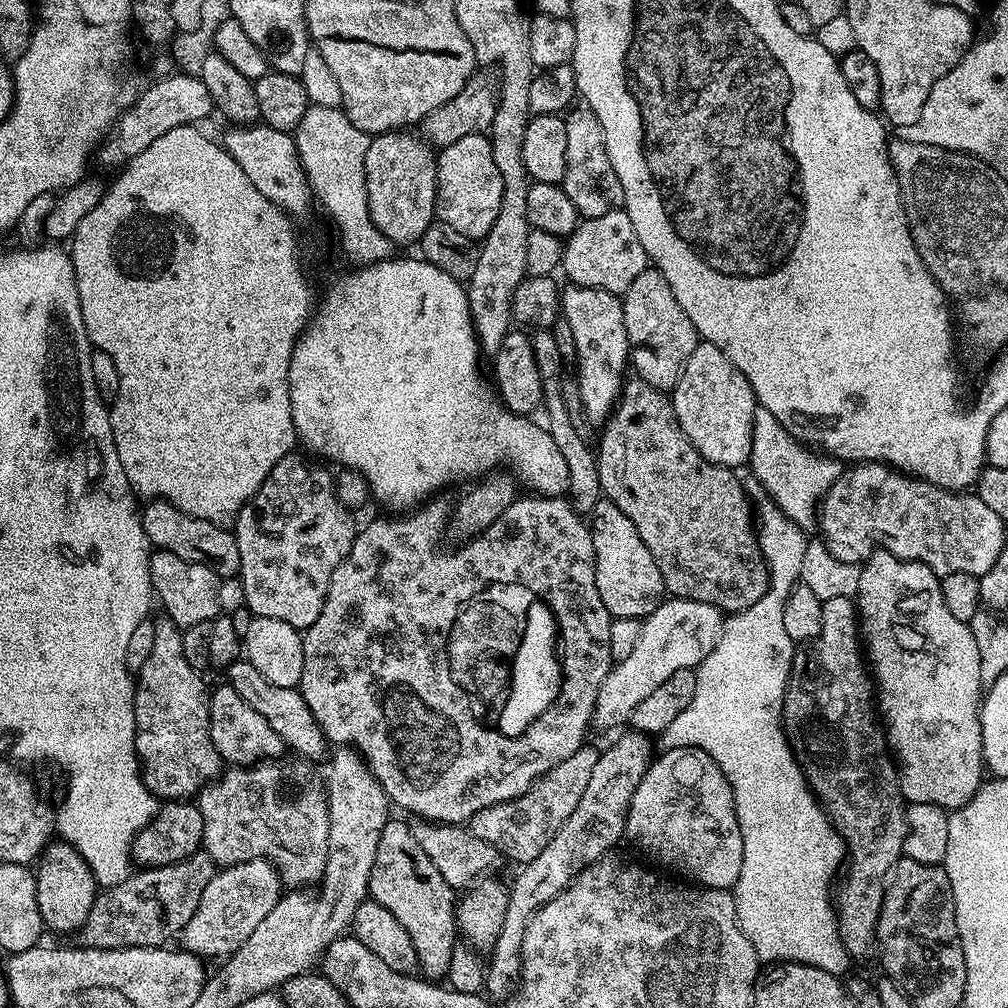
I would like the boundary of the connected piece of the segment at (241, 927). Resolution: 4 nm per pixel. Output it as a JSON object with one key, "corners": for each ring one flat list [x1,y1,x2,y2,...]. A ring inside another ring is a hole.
{"corners":[[267,858,247,860,241,864,230,864,221,867,214,878,210,878,198,910,190,918,182,933,183,947,201,957,220,956,227,958,250,938,258,922,274,910,282,895,282,876,275,864]]}

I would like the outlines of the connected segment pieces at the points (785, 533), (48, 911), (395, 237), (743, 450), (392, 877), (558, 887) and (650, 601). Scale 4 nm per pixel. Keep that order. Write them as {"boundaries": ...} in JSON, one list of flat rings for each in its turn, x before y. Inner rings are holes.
{"boundaries":[[[754,478,747,481,746,491,749,497,761,496,760,505,757,503,754,508,754,523,760,549,768,564,768,589,758,602,754,602,754,606,733,612,725,619,724,631,720,633,714,650,710,650,699,668,695,669,696,685,690,706,686,706,686,710,682,710,682,714,678,714,678,718,674,718,674,722,659,733,658,744,660,740,659,747,664,750,701,748,714,758,714,762,718,762,730,782,738,826,742,830,742,874,738,874,738,882,731,889,731,894,738,914,738,926,742,926,742,934,750,938,750,946,754,946,757,958,761,962,818,966,818,970,843,977,850,957,842,940,830,889,846,860,844,839,808,785,808,779,788,745,782,719,784,691,794,651,794,642,790,634,786,634,782,610,788,595,801,583,800,571,810,540,805,529,799,528,765,494,762,485]],[[49,843,38,861,35,874,38,910,42,914,45,929,49,933,77,933,88,921,88,915,98,895,96,879,90,866,82,858,82,854,78,854,78,850,72,844]],[[412,130,381,132,368,141,366,198,374,226,393,246,415,245,436,216,436,157,423,135]],[[697,343,694,354,686,358,686,366,670,395,682,434,690,438,702,458,733,470,739,469,739,464,748,464,754,410,758,407,756,395,742,370,738,370,718,346]],[[396,818,389,819,382,830,378,854,374,854,374,870,370,870,368,896,376,900,378,906,386,906,386,910,398,918,406,934,410,934,410,942,418,954,419,971,433,982,443,981,448,974,450,954,454,954,454,946,458,943,458,896,446,878,438,874,426,850,418,846,418,838,414,838,411,827]],[[628,730,625,736,618,737,608,749,605,747,601,751,590,783,586,785,578,806,574,806,574,814,570,814,570,818,562,822,558,834,554,834,542,854,523,865,519,869,520,873,510,880,506,919,502,921,502,930,498,932,498,938,487,957,484,974,484,986,493,1001,507,1001,517,991,522,966,522,938,533,914,546,906,546,902,554,899,559,892,566,890,582,870,609,855,620,839,625,839,624,827,634,790,638,790,638,782,642,782,648,765,654,759,652,744,648,740,651,739,645,733]],[[601,498,590,513,590,527,596,559,596,585,602,606,615,619,640,620,649,616,665,599,666,589,658,562,646,550,646,542,638,538,638,530,614,502]]]}

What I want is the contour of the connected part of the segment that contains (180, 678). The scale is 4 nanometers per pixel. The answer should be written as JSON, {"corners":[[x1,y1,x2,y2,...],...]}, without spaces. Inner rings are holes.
{"corners":[[167,618,157,619,154,623,154,647,146,662,138,670,138,679,135,681,136,693,134,694,134,718,136,719,136,755,140,757,142,775,153,796,164,802,184,802,195,797,205,784,216,779,222,771,222,761,214,742,210,738,210,710,208,709,209,685,204,685,201,673,190,662,186,662,186,654,182,654,182,629,173,620]]}

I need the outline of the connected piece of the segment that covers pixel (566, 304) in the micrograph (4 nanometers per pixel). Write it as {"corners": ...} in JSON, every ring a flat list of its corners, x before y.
{"corners":[[569,283,567,287,561,291,560,307,562,317,570,322,571,333,574,334,574,364,577,372,574,379,589,425,600,426,611,416,612,409,620,398,622,381,626,376,624,367,627,369,630,364,624,305,621,297,614,292,573,283]]}

